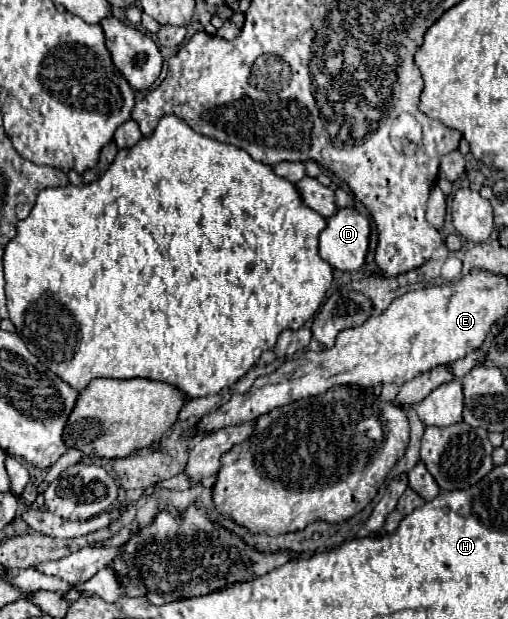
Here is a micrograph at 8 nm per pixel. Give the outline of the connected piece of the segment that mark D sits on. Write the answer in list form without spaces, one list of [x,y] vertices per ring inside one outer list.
[[[337,209],[319,235],[319,255],[339,271],[357,271],[365,263],[371,225],[357,209]]]

